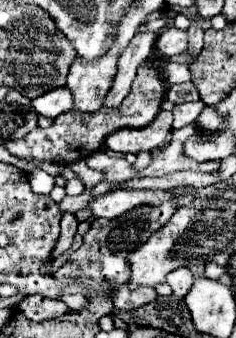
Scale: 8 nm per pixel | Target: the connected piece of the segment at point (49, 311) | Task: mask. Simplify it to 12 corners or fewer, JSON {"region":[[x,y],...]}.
{"region":[[25,297],[19,311],[31,321],[59,319],[69,313],[61,299]]}

